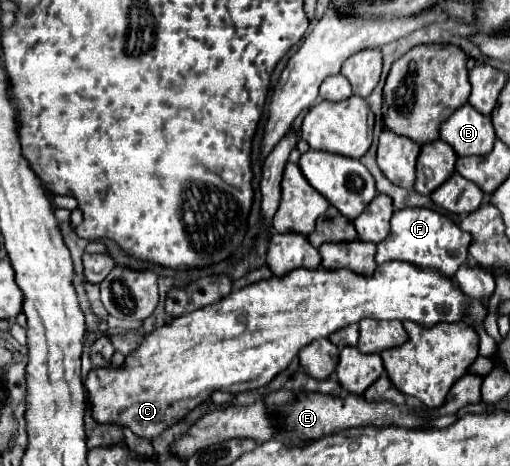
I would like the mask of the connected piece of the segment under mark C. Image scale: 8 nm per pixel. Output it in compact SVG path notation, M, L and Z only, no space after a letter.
M388 261L376 267L374 275L356 275L354 271L292 271L284 277L270 277L266 281L252 283L238 291L232 291L214 305L196 309L188 315L180 315L170 323L144 335L142 343L126 355L122 365L92 367L84 379L88 399L92 405L92 419L100 425L118 425L134 431L136 437L154 439L168 427L174 427L190 411L206 403L214 391L240 393L260 389L268 385L278 373L282 373L298 351L316 339L330 337L334 331L358 323L366 317L372 319L400 319L416 321L424 327L436 323L456 323L464 317L464 295L460 287L438 275L434 269L420 269L402 261Z

